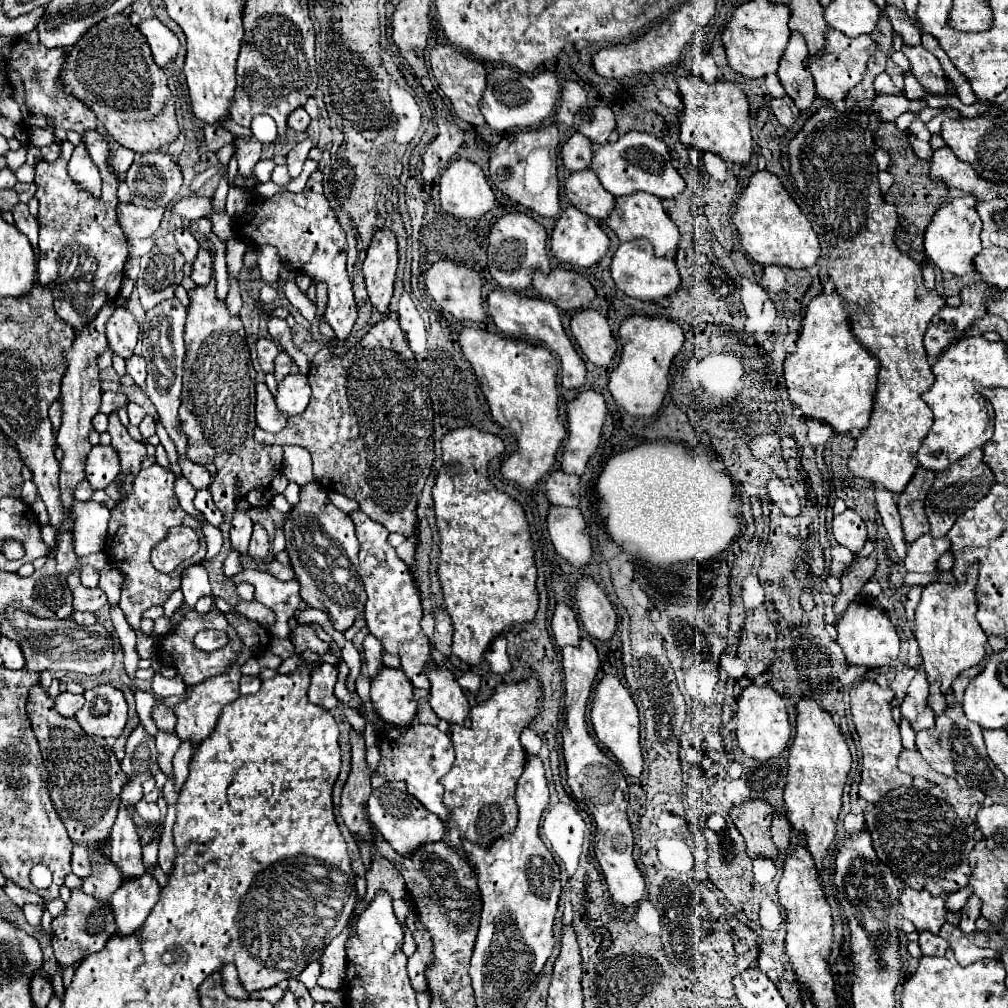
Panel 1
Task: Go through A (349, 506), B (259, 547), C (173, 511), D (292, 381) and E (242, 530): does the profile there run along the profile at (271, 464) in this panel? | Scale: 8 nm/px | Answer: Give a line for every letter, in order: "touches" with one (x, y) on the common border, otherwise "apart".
A: apart
B: apart
C: apart
D: apart
E: touches (235, 501)

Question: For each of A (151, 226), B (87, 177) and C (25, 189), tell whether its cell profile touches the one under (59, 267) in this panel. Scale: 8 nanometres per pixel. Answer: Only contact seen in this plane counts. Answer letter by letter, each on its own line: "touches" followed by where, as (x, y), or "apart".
A: touches (118, 222)
B: touches (78, 183)
C: touches (36, 189)

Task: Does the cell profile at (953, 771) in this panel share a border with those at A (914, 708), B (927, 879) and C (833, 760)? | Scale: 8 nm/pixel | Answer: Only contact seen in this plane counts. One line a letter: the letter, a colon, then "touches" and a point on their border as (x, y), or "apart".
A: touches (929, 729)
B: touches (945, 774)
C: apart

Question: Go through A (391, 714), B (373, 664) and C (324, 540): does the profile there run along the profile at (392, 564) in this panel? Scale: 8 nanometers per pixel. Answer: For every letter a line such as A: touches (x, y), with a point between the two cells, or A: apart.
A: touches (407, 677)
B: touches (378, 640)
C: touches (358, 563)

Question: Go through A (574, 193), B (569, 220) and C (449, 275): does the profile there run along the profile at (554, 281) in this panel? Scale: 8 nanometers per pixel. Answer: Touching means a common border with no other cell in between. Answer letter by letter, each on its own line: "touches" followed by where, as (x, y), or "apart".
A: apart
B: touches (570, 268)
C: apart

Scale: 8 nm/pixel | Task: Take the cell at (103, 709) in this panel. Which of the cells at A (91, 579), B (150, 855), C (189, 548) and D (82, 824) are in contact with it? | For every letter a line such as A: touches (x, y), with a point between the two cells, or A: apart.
A: apart
B: apart
C: apart
D: touches (87, 732)

